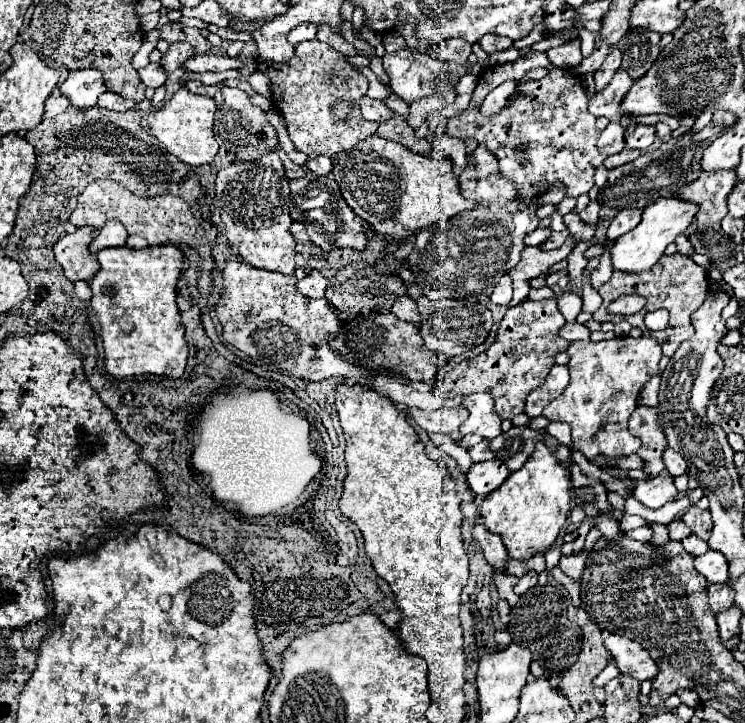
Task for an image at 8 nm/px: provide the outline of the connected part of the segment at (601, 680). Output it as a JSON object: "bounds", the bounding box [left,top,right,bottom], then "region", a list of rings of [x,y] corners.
{"bounds":[594,662,620,686],"region":[[[610,662],[608,666],[606,666],[606,670],[594,680],[594,686],[606,686],[612,678],[616,678],[620,672],[618,672],[618,668],[616,668],[616,664],[614,662]]]}

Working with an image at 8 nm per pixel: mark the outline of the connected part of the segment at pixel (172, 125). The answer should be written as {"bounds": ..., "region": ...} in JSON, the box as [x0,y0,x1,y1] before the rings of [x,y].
{"bounds":[142,86,218,166],"region":[[[184,86],[156,112],[150,112],[148,116],[142,118],[142,128],[156,136],[170,154],[180,158],[182,162],[190,166],[200,166],[200,164],[210,164],[218,152],[218,142],[212,132],[214,124],[214,112],[216,112],[216,102],[206,96],[196,96],[188,92]]]}

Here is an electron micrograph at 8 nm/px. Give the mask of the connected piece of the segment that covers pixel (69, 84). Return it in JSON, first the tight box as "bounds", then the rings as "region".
{"bounds":[60,70,106,108],"region":[[[76,70],[70,72],[68,78],[60,84],[60,90],[74,106],[90,108],[96,106],[96,100],[102,92],[106,92],[106,86],[98,70]]]}

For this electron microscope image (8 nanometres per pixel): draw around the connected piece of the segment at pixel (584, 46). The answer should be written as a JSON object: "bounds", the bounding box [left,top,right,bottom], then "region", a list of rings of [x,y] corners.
{"bounds":[574,22,596,58],"region":[[[575,22],[574,25],[579,28],[579,36],[581,38],[581,53],[584,58],[590,56],[595,48],[596,34],[585,29],[582,22]]]}

